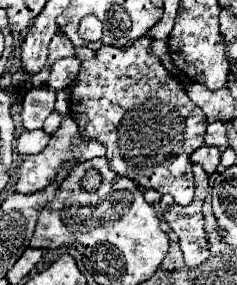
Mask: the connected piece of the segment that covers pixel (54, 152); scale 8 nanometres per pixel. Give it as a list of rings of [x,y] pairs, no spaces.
[[[63,117],[59,129],[51,135],[47,147],[41,153],[37,153],[37,155],[27,155],[25,157],[25,161],[21,165],[21,177],[19,177],[19,183],[17,183],[17,191],[21,191],[21,193],[37,193],[43,187],[51,185],[51,181],[55,181],[57,169],[67,161],[75,160],[75,165],[79,165],[79,163],[85,163],[85,161],[89,161],[93,157],[103,157],[105,155],[105,147],[101,143],[95,143],[95,141],[87,143],[85,141],[79,147],[79,141],[81,141],[81,137],[77,135],[75,121],[71,117]]]

